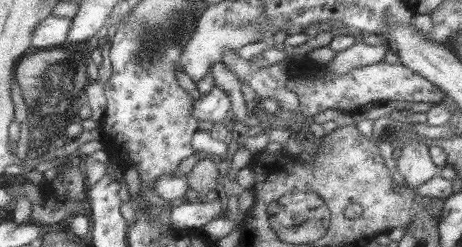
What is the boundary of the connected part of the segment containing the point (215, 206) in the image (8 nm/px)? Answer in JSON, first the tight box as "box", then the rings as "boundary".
{"box":[169,196,224,229],"boundary":[[[212,196],[199,203],[180,201],[170,208],[169,220],[173,229],[195,229],[204,226],[206,222],[220,216],[224,208],[224,200]]]}

